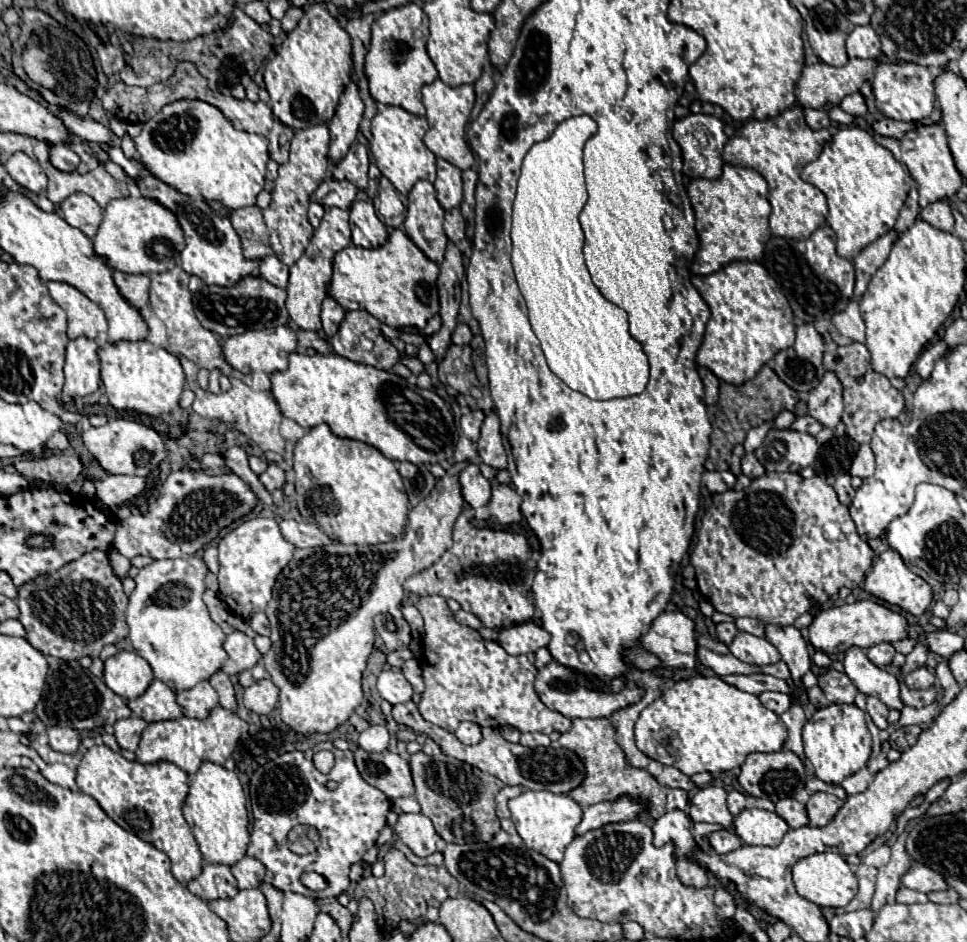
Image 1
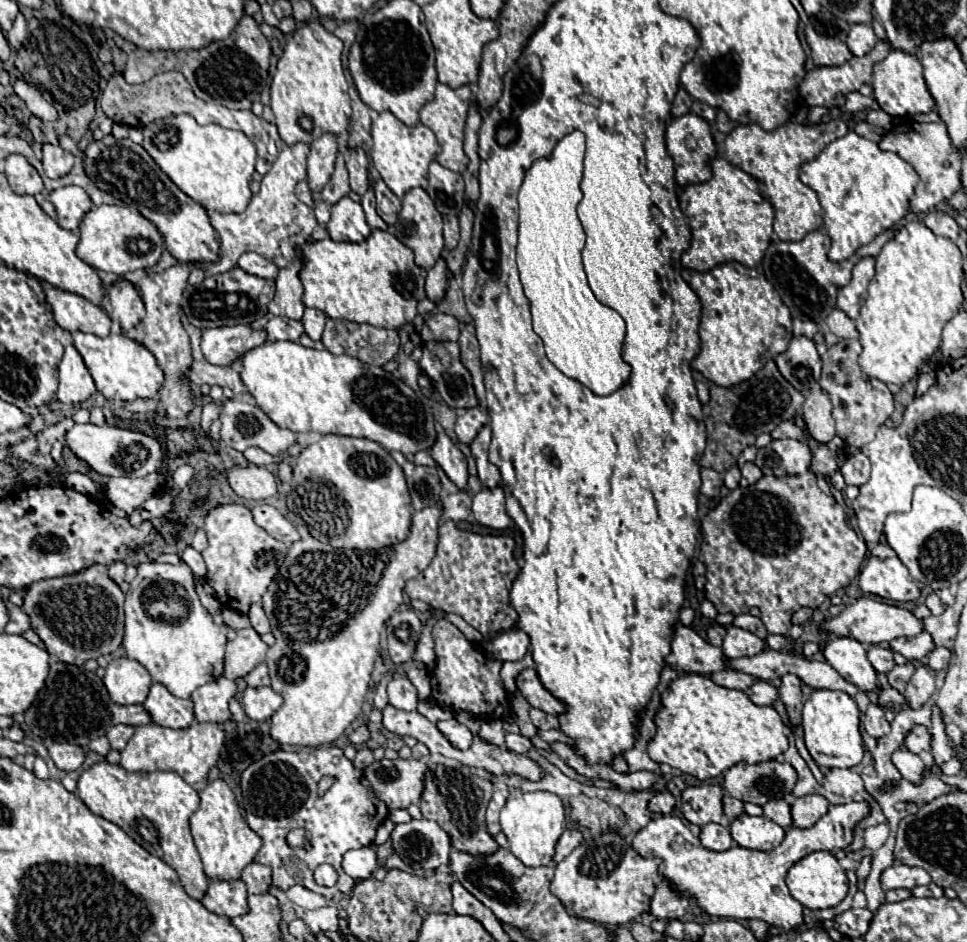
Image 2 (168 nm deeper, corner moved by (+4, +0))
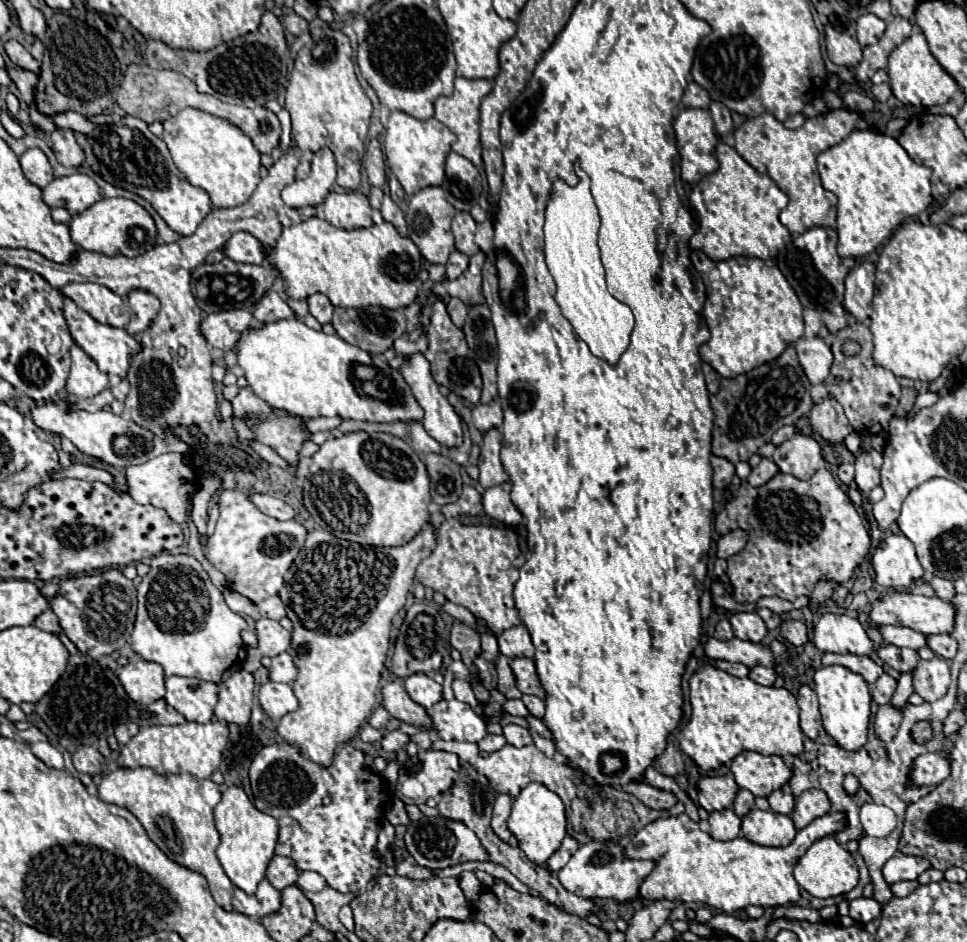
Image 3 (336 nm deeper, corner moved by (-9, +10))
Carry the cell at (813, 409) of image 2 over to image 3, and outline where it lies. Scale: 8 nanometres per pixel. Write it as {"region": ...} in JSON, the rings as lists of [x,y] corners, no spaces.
{"region":[[[826,395],[820,403],[812,407],[810,423],[822,435],[822,439],[830,443],[842,443],[844,437],[852,431],[842,405],[838,405],[838,401],[834,401],[834,397],[830,395]]]}

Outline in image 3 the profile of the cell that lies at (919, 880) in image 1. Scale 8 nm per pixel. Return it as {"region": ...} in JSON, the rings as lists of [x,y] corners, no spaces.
{"region":[[[896,853],[892,859],[886,861],[886,865],[882,867],[882,873],[884,873],[884,879],[890,885],[894,885],[904,879],[916,879],[926,869],[930,869],[930,861],[926,861],[926,857],[912,857],[912,855]]]}

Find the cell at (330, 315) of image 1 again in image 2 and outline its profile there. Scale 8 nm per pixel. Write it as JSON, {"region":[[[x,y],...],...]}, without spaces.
{"region":[[[305,309],[305,315],[301,319],[303,327],[305,327],[305,333],[313,339],[313,341],[319,341],[321,339],[321,333],[323,333],[323,327],[325,327],[325,313],[323,311],[317,311],[317,309]]]}

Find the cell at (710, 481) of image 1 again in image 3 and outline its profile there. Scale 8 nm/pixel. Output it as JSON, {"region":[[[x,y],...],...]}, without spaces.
{"region":[[[710,457],[712,469],[714,469],[714,487],[716,489],[724,489],[730,485],[732,477],[734,477],[734,465],[730,461],[726,461],[724,457]]]}

